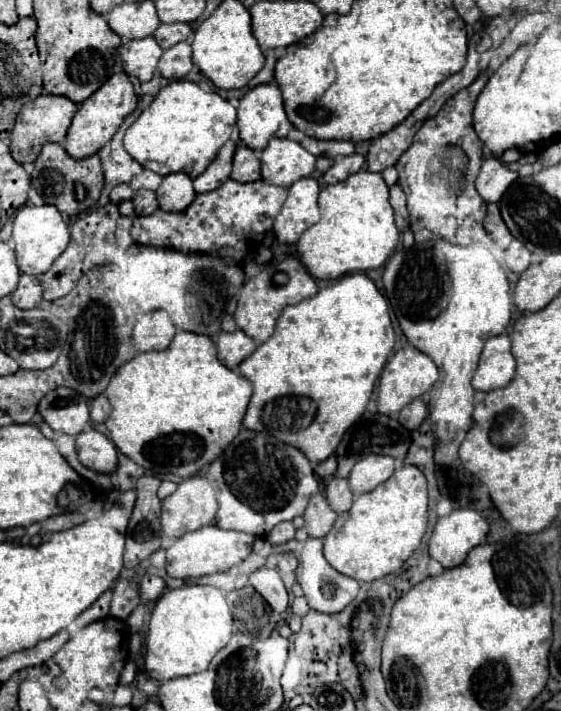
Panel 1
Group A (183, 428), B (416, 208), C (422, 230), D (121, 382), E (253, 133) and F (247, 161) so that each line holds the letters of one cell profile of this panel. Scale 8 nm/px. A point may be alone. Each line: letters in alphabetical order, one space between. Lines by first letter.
A D
B C
E
F

